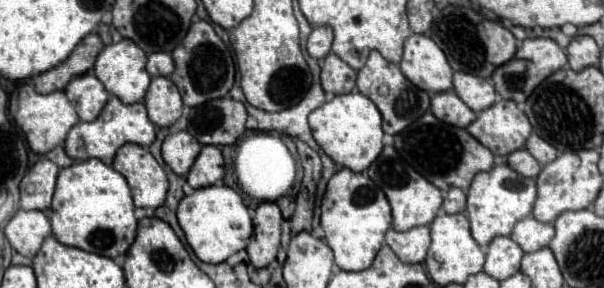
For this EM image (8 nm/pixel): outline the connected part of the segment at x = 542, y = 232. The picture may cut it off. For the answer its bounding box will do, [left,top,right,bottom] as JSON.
[511,215,555,253]

